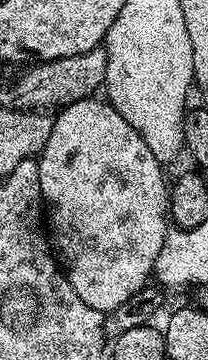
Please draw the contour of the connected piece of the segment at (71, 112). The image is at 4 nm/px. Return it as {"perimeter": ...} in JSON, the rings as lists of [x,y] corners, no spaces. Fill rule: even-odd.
{"perimeter":[[[100,97],[79,99],[69,103],[67,107],[59,108],[58,114],[52,120],[52,132],[43,151],[38,156],[38,162],[40,164],[40,197],[46,204],[46,227],[50,232],[50,243],[68,276],[70,285],[74,285],[74,293],[78,293],[78,297],[82,297],[82,301],[86,301],[86,305],[90,305],[90,309],[98,309],[105,313],[118,309],[118,305],[122,305],[122,301],[134,297],[134,293],[149,286],[156,270],[158,253],[162,253],[164,239],[168,236],[170,230],[170,208],[168,205],[170,183],[169,180],[164,180],[165,168],[154,157],[154,153],[150,153],[146,141],[142,141],[142,137],[138,137],[134,125],[130,125],[130,121],[126,121],[126,117],[122,117],[122,113],[118,113],[118,109],[114,109],[111,103]]]}

